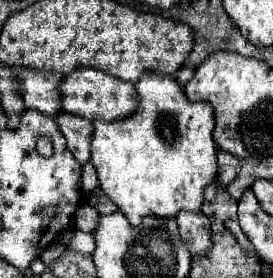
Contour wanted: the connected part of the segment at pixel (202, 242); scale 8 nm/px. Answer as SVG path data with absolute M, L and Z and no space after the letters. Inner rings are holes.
M181 211L175 219L191 255L203 255L211 247L209 217L201 211Z

